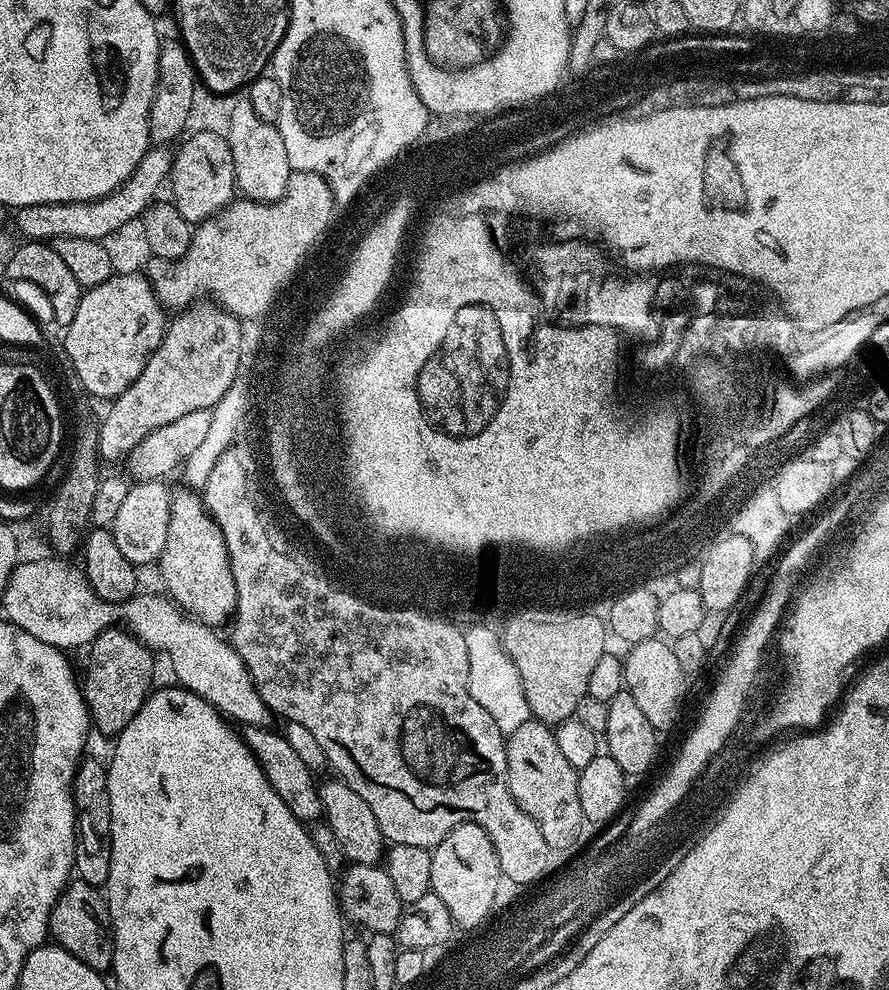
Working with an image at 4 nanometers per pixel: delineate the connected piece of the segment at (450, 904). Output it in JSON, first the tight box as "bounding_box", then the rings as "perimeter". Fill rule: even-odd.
{"bounding_box":[430,824,502,925],"perimeter":[[[477,824],[458,826],[446,834],[441,844],[431,849],[431,854],[430,891],[442,898],[446,910],[450,910],[453,925],[461,921],[475,924],[487,911],[492,892],[499,892],[502,887],[498,854],[494,854],[494,846],[486,830]]]}

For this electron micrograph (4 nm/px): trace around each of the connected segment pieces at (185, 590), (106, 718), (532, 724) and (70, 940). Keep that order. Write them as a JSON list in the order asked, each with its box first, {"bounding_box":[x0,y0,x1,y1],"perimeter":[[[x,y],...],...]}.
[{"bounding_box":[158,492,236,626],"perimeter":[[[172,492],[170,528],[158,561],[167,595],[193,620],[213,626],[227,625],[236,614],[236,583],[222,530],[211,520],[204,501],[192,492]]]},{"bounding_box":[82,626,156,738],"perimeter":[[[113,626],[96,635],[88,652],[88,669],[82,672],[82,691],[88,703],[90,724],[104,736],[115,738],[138,714],[153,691],[152,675],[156,657],[138,637],[123,626]]]},{"bounding_box":[506,719,585,849],"perimeter":[[[538,719],[527,720],[518,730],[507,733],[506,770],[510,794],[518,806],[538,822],[549,849],[568,848],[585,823],[582,802],[578,798],[579,771],[558,751],[556,733]]]},{"bounding_box":[48,878,114,974],"perimeter":[[[76,878],[60,892],[58,902],[50,914],[48,931],[51,939],[74,958],[86,962],[95,972],[104,974],[111,969],[114,958],[112,919],[108,917],[108,902],[105,893],[97,885],[87,884]]]}]

